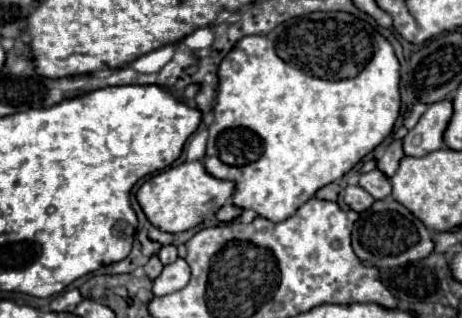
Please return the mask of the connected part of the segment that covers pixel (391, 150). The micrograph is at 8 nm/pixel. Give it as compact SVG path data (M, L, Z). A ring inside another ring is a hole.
M393 140L387 146L383 158L377 162L377 168L391 178L397 172L397 166L399 166L399 162L401 162L403 156L405 156L405 152L403 152L403 140Z

